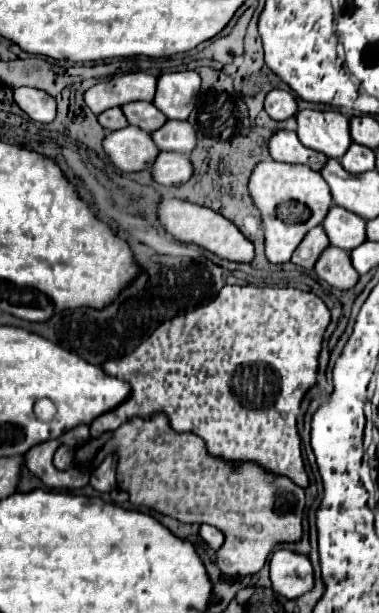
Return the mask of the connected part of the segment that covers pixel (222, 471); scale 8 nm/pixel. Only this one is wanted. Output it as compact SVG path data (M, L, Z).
M152 414L148 420L132 418L116 432L108 432L76 450L76 464L88 470L94 470L106 454L118 452L118 486L130 494L134 506L150 506L152 510L172 516L180 522L200 522L212 524L226 534L224 546L218 550L218 568L226 576L248 576L258 574L266 564L266 558L272 554L278 544L294 544L302 540L302 514L306 506L304 490L298 488L284 476L272 476L256 464L232 466L208 454L202 438L194 434L180 434L170 428L166 414Z

